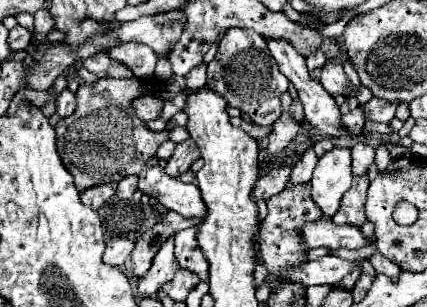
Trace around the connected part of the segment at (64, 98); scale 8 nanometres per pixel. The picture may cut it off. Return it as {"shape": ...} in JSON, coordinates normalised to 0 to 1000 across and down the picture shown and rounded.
{"shape":[[[150,290],[141,309],[136,309],[136,375],[141,381],[159,381],[169,375],[178,355],[178,309],[164,296],[164,290]]]}

